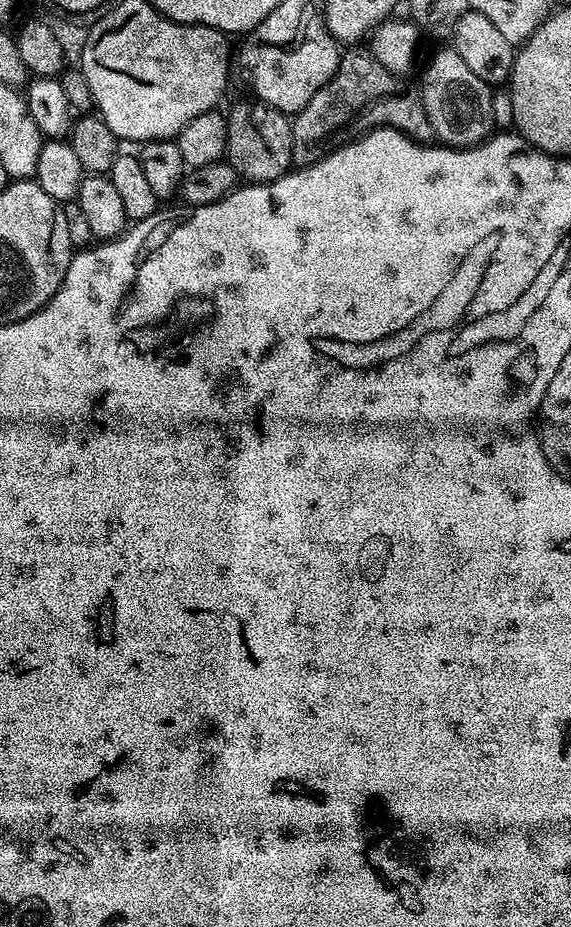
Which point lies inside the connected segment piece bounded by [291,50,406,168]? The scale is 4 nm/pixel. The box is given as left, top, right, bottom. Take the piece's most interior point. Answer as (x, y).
(361, 87)

